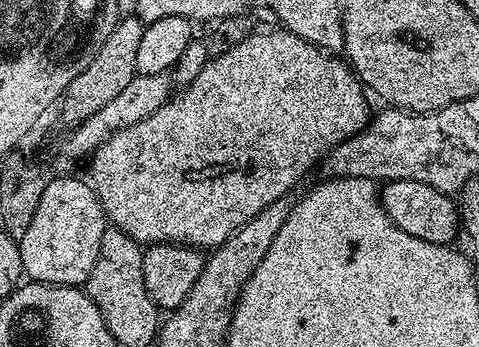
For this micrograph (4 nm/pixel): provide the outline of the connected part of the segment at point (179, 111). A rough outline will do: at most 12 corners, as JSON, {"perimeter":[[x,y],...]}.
{"perimeter":[[287,29],[92,154],[137,242],[224,244],[371,117]]}

